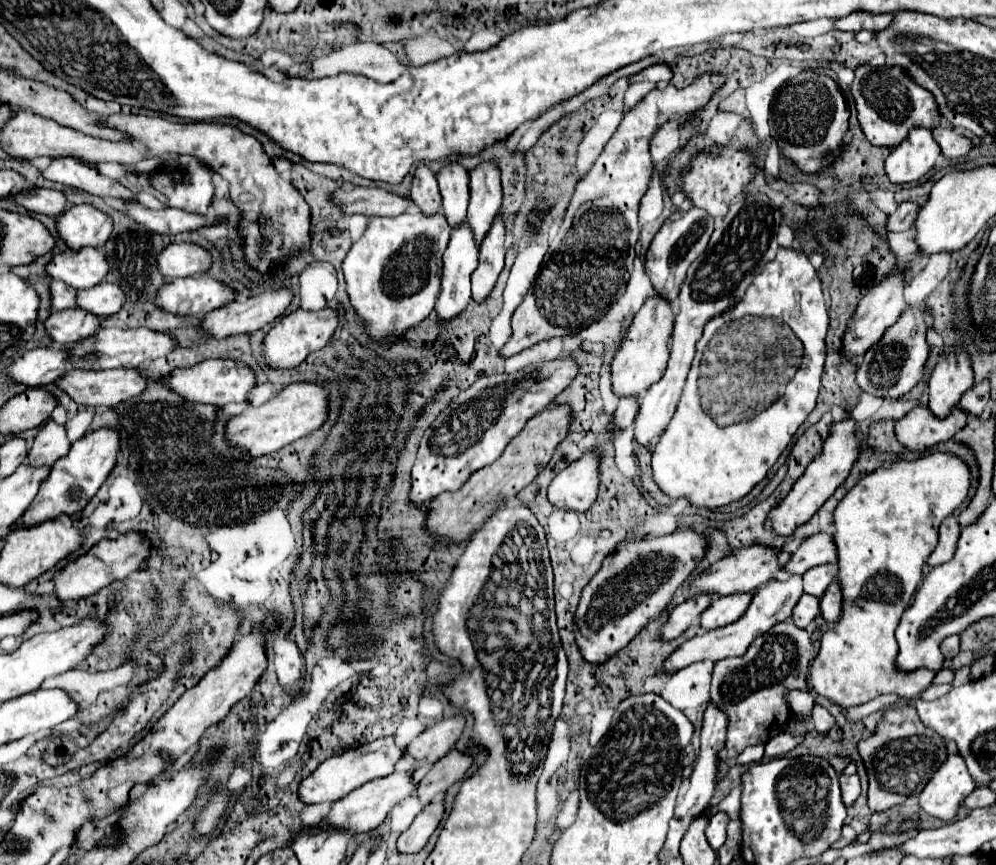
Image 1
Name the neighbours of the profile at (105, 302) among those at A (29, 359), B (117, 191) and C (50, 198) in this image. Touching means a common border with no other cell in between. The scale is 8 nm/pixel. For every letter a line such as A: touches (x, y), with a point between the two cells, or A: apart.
A: apart
B: apart
C: apart

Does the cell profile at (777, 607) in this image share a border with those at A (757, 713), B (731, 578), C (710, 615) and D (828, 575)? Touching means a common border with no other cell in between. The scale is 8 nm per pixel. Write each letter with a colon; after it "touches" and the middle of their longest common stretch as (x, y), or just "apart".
A: touches (753, 641)
B: touches (764, 584)
C: touches (733, 621)
D: touches (802, 583)

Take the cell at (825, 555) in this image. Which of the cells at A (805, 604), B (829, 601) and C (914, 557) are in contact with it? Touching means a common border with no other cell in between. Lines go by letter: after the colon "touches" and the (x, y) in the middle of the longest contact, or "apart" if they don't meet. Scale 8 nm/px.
A: apart
B: apart
C: touches (835, 549)

